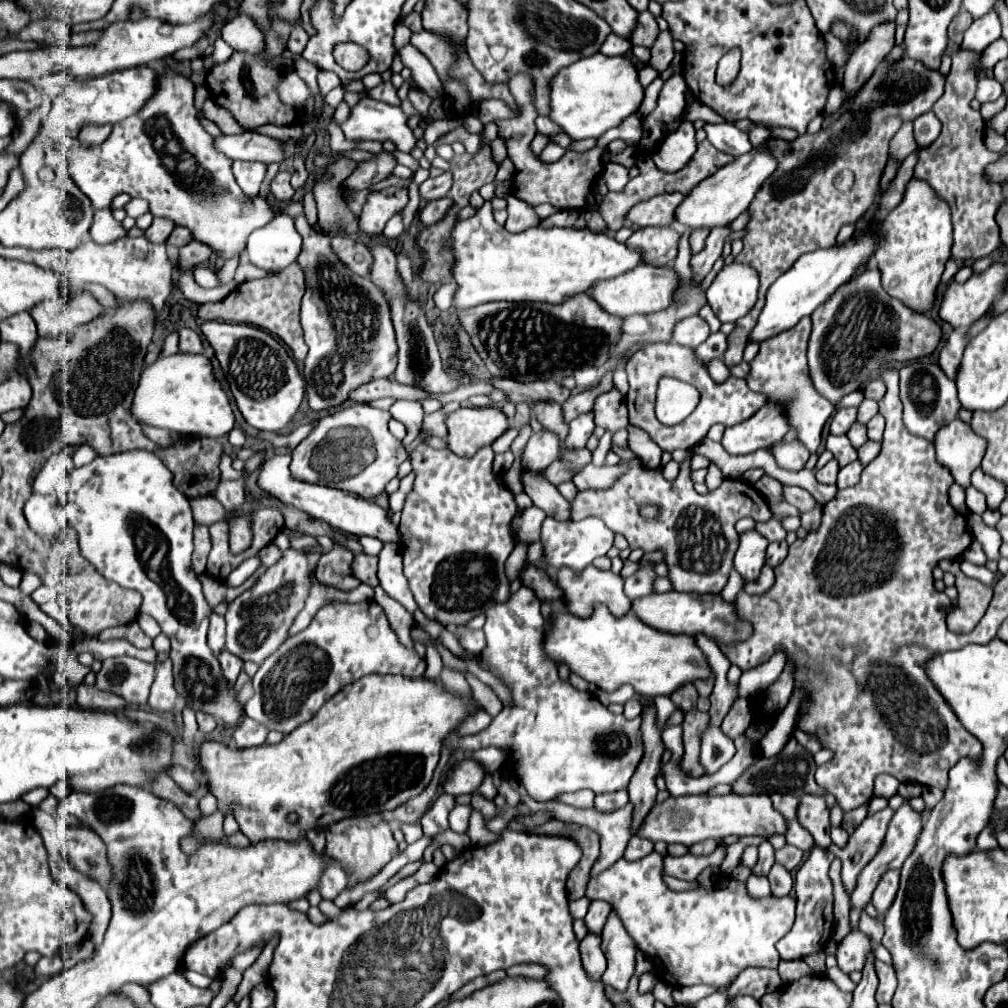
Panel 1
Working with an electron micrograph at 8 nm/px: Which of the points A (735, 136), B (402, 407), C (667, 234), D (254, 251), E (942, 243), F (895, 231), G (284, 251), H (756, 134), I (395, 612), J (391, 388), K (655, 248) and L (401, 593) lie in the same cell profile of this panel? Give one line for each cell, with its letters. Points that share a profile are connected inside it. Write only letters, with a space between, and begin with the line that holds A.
A
B
C K
D G
E F
H
I
J
L

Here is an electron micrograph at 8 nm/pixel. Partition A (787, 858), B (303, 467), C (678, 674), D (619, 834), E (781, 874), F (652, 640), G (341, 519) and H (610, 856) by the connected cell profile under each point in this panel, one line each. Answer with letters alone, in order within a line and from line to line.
A
B
C F
D H
E
G

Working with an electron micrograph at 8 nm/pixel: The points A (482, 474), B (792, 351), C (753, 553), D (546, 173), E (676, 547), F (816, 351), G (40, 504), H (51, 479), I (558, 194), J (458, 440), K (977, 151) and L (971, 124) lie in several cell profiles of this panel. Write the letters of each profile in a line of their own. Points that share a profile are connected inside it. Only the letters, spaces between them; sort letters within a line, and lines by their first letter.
A
B
C
D I
E
F
G
H
J
K L

